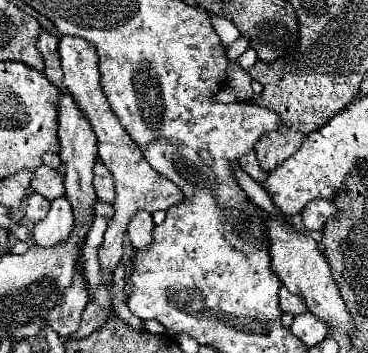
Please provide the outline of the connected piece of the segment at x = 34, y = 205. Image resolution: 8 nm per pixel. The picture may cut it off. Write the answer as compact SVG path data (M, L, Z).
M31 193L25 201L25 217L31 221L31 223L37 223L39 219L43 219L49 211L49 201L39 195L39 193Z

